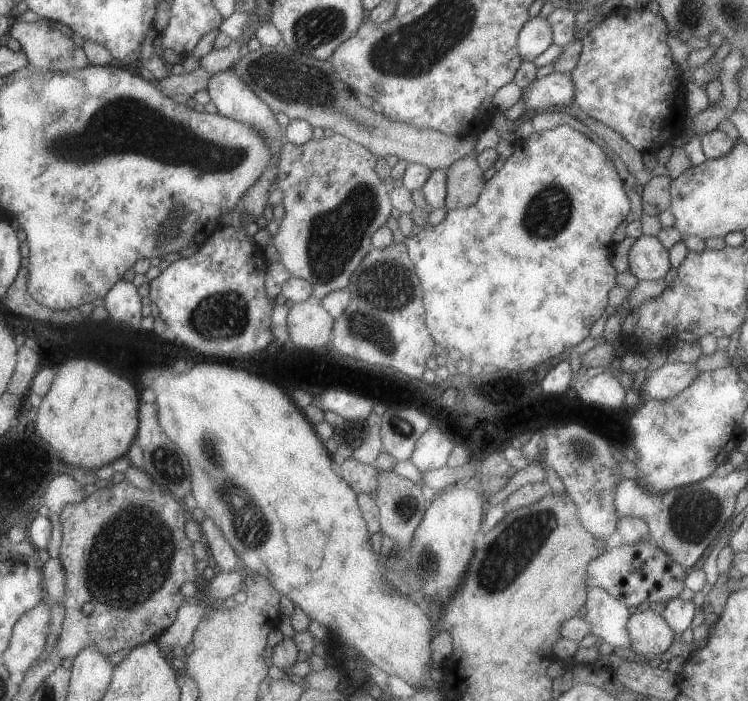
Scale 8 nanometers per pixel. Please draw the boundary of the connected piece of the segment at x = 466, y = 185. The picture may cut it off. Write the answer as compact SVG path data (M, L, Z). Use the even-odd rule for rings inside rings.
M472 156L454 162L446 170L446 208L462 210L478 201L484 190L484 172Z

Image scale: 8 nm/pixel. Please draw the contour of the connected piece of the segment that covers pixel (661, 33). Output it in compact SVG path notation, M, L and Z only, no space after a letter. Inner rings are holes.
M649 9L632 12L616 12L594 26L582 41L576 69L571 73L574 84L574 104L588 116L606 124L618 132L635 150L644 153L658 144L673 144L680 136L679 120L686 116L684 111L685 84L678 76L676 64L668 47L667 25L662 16L654 15Z

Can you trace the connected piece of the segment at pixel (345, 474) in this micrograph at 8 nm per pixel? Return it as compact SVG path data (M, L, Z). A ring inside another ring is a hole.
M349 457L342 462L341 467L341 478L350 484L356 495L361 493L370 495L377 490L380 470L375 465Z

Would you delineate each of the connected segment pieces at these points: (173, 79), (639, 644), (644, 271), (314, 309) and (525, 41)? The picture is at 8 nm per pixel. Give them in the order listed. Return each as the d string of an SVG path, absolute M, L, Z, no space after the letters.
M198 68L194 72L184 73L182 75L168 76L161 79L157 85L163 94L171 97L176 94L192 97L197 92L208 90L211 75L204 68Z
M646 610L630 616L627 624L630 634L630 649L639 655L657 657L662 655L675 642L674 630L661 614Z
M654 236L636 239L629 253L629 270L638 281L658 281L671 269L669 250Z
M316 299L290 304L287 315L290 340L296 346L325 346L332 338L334 320L330 312Z
M537 16L532 18L520 30L518 36L518 56L524 62L534 62L534 59L544 53L553 44L553 30L547 18Z

